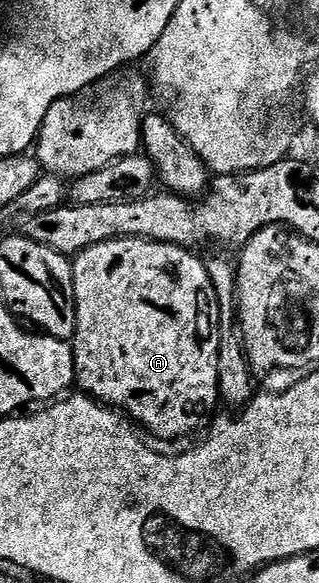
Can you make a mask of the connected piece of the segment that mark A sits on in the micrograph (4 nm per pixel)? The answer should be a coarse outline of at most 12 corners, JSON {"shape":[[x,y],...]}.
{"shape":[[187,247],[71,260],[75,386],[149,436],[220,403],[220,310]]}

